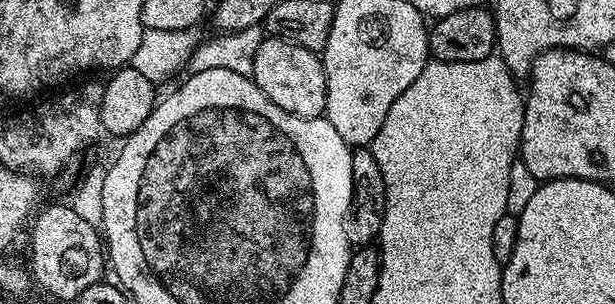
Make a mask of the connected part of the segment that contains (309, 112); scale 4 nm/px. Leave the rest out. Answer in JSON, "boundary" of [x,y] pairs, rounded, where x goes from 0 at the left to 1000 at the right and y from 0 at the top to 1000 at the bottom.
{"boundary":[[[439,115],[423,141],[411,188],[410,266],[423,286],[423,299],[429,299],[433,332],[449,339],[449,352],[478,372],[483,385],[522,385],[530,368],[530,240],[524,230],[519,178],[488,155],[463,122]]]}

